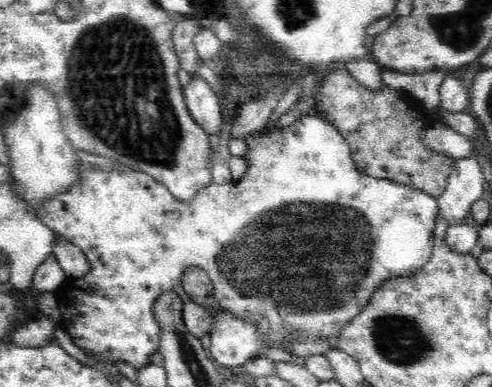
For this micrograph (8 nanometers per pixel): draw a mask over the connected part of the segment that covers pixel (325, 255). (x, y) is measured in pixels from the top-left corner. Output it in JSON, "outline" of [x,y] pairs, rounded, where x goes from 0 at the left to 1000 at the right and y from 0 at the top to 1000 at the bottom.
{"outline":[[[642,297],[614,300],[583,331],[555,328],[545,336],[549,344],[539,344],[537,333],[510,346],[508,357],[494,359],[506,388],[496,401],[506,421],[502,450],[494,450],[494,460],[472,468],[472,473],[441,475],[429,470],[425,481],[404,491],[404,501],[396,501],[396,512],[388,522],[372,525],[362,512],[352,509],[348,494],[329,470],[315,465],[299,447],[262,437],[252,426],[242,426],[234,439],[215,439],[215,434],[189,429],[181,419],[163,416],[161,470],[152,481],[144,481],[140,491],[132,491],[128,501],[112,501],[112,512],[100,512],[100,517],[87,517],[75,527],[73,561],[83,576],[104,587],[120,612],[128,612],[161,638],[185,680],[185,703],[177,713],[169,713],[169,734],[181,739],[185,760],[128,760],[122,767],[122,780],[140,775],[144,780],[140,796],[148,791],[157,806],[152,822],[136,827],[132,848],[128,848],[136,850],[152,897],[185,907],[185,912],[201,917],[205,928],[217,928],[230,943],[246,928],[272,946],[274,953],[299,946],[307,938],[303,920],[321,910],[325,891],[325,848],[311,806],[311,788],[319,767],[339,752],[370,757],[372,840],[380,845],[384,860],[392,860],[400,873],[429,863],[429,848],[437,837],[433,809],[421,793],[392,783],[392,773],[372,757],[368,718],[384,687],[404,687],[421,703],[437,744],[435,783],[447,801],[467,806],[482,822],[516,837],[549,894],[567,889],[571,868],[587,868],[587,863],[630,868],[632,873],[646,868],[683,889],[693,853],[746,791],[746,780],[754,780],[758,760],[780,729],[795,724],[795,718],[811,718],[811,713],[835,713],[843,703],[852,703],[872,677],[876,646],[880,646],[876,615],[882,610],[884,563],[894,550],[884,509],[858,491],[819,481],[791,463],[758,460],[734,450],[728,429],[722,429],[711,380],[697,359],[697,349],[671,315]]]}

